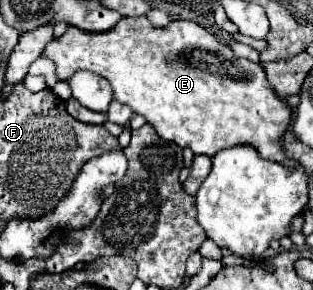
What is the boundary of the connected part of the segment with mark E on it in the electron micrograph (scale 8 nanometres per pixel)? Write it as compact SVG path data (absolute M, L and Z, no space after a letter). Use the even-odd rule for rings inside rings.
M122 17L114 29L104 33L68 27L64 35L52 37L42 51L42 57L56 65L56 77L60 81L70 79L76 71L92 71L102 75L112 85L116 101L146 117L164 141L174 141L180 147L192 147L194 155L202 153L212 157L224 147L250 143L264 159L286 163L290 167L296 165L296 161L288 159L280 147L280 137L290 125L292 109L272 91L262 65L236 57L226 43L218 41L208 29L194 21L170 21L168 27L154 27L146 17Z

